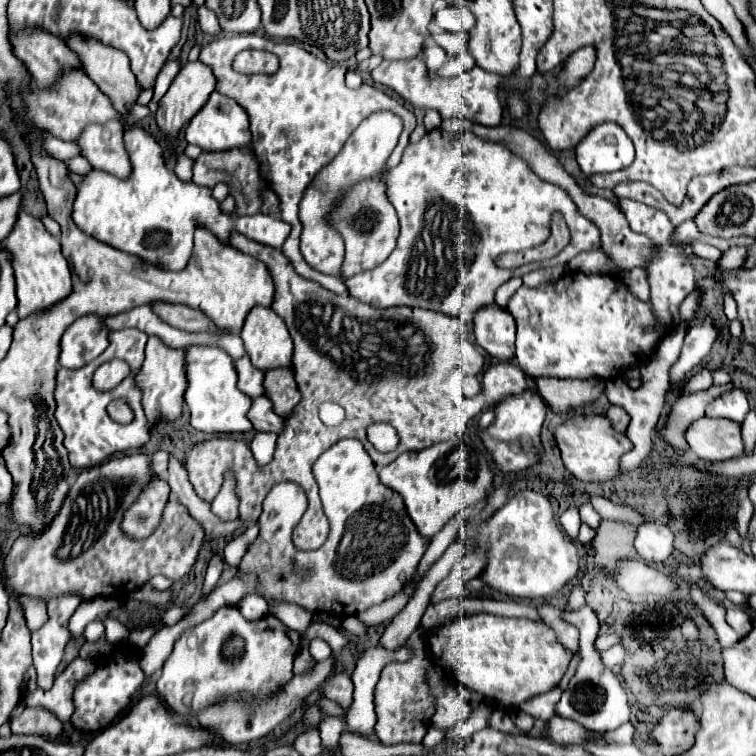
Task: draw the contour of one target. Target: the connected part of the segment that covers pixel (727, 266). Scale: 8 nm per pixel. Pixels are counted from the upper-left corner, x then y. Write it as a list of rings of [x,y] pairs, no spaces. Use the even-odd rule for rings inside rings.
[[[734,246],[734,248],[726,250],[726,252],[722,252],[722,256],[720,256],[718,262],[716,262],[716,268],[718,268],[720,272],[732,272],[732,270],[738,270],[738,268],[742,266],[744,258],[746,258],[746,248]]]

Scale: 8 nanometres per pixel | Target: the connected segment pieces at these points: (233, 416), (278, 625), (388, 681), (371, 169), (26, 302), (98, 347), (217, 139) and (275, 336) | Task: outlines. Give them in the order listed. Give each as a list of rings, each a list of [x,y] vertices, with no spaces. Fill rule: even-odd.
[[[188,344],[186,348],[186,380],[188,388],[184,392],[186,406],[190,410],[190,424],[196,430],[210,434],[234,434],[252,430],[246,412],[250,408],[250,398],[238,390],[238,374],[234,370],[232,358],[218,346]]]
[[[236,606],[218,608],[208,620],[202,624],[188,628],[176,642],[174,650],[168,656],[162,674],[156,682],[158,696],[166,700],[166,704],[180,714],[196,714],[200,708],[208,706],[220,694],[230,692],[252,692],[254,696],[268,696],[276,692],[282,684],[292,678],[292,662],[296,656],[296,644],[288,636],[288,628],[272,614],[260,620],[244,620]]]
[[[422,650],[422,656],[416,654],[412,660],[408,660],[408,670],[402,662],[388,662],[382,668],[382,674],[380,674],[380,680],[374,692],[374,704],[376,704],[376,716],[378,716],[376,734],[382,744],[422,742],[430,726],[430,716],[434,712],[434,696],[424,684],[428,664],[430,664],[430,652]]]
[[[392,112],[372,114],[354,130],[341,152],[316,176],[314,184],[308,188],[304,200],[300,202],[300,220],[304,224],[300,250],[312,268],[324,274],[338,274],[344,257],[344,242],[334,230],[330,230],[330,226],[326,226],[324,216],[332,210],[344,188],[350,188],[356,180],[373,178],[382,171],[390,152],[398,142],[400,132],[402,122]]]
[[[20,210],[20,216],[10,232],[10,236],[2,242],[4,252],[8,252],[12,258],[12,268],[16,276],[16,296],[18,296],[18,316],[26,318],[32,312],[46,310],[48,306],[60,302],[72,292],[70,282],[70,268],[66,258],[62,256],[60,242],[44,228],[44,224],[28,216],[24,210]]]
[[[82,316],[60,340],[60,364],[64,368],[82,368],[100,356],[108,346],[108,330],[98,316]]]
[[[212,92],[208,102],[202,106],[202,110],[188,122],[186,140],[188,140],[188,144],[202,148],[202,152],[226,152],[232,148],[244,148],[246,150],[252,146],[248,116],[232,98],[222,96],[220,92]]]
[[[252,308],[240,336],[256,368],[270,370],[292,364],[292,338],[284,320],[272,308]]]

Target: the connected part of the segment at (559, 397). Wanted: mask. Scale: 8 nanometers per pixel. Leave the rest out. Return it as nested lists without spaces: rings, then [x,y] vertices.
[[[542,378],[536,380],[538,392],[546,402],[550,402],[554,412],[570,412],[592,400],[596,400],[604,384],[600,378],[588,380],[558,380],[558,378]]]

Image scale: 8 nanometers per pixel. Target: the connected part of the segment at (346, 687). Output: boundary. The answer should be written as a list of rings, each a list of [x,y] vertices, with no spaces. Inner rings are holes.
[[[338,670],[334,672],[320,688],[320,694],[338,702],[344,710],[348,710],[352,706],[352,694],[354,694],[354,684],[352,684],[352,676],[346,670]]]

